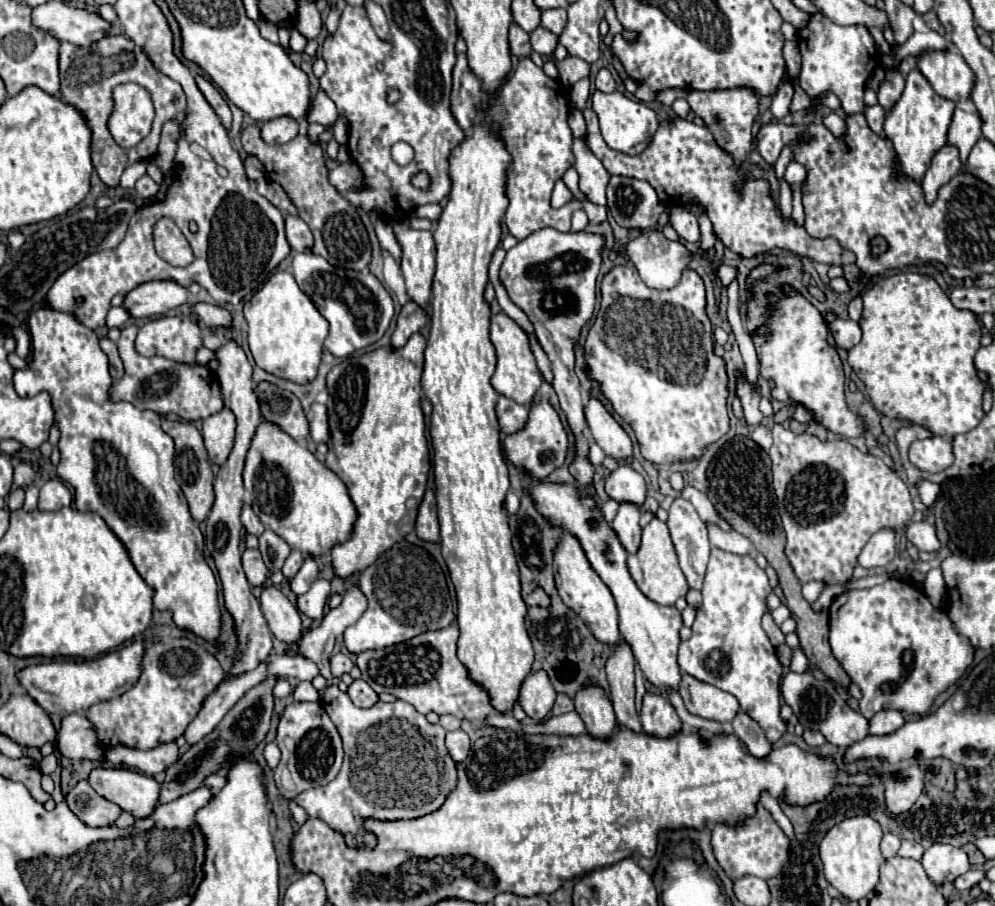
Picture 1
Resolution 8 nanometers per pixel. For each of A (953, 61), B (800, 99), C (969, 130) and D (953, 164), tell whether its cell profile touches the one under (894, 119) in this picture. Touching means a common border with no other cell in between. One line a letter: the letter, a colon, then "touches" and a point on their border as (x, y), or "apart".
A: touches (931, 86)
B: apart
C: touches (949, 124)
D: touches (929, 160)

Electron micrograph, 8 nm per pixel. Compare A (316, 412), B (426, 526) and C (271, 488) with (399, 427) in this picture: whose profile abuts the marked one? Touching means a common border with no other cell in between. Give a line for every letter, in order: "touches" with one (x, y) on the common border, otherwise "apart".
A: touches (327, 423)
B: touches (418, 509)
C: touches (351, 500)

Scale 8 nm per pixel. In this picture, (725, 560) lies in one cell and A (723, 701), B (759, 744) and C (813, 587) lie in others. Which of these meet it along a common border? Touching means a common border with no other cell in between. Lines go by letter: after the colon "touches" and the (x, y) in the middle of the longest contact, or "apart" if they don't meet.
A: touches (714, 686)
B: touches (759, 726)
C: apart

